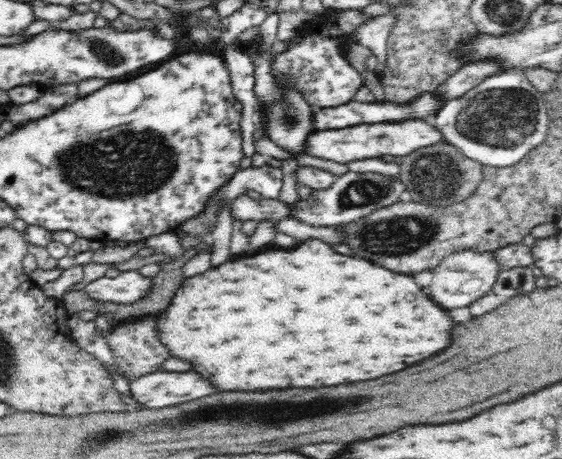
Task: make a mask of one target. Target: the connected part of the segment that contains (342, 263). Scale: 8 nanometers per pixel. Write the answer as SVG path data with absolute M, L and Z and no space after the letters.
M307 240L299 244L293 250L269 250L255 256L239 258L233 262L225 262L217 268L211 268L203 274L197 274L193 278L185 278L181 288L175 292L171 304L167 310L163 310L155 319L155 330L159 330L159 340L173 352L171 356L177 356L185 362L191 362L193 370L205 376L217 390L271 390L271 388L321 388L321 386L337 386L347 382L359 382L359 380L373 380L385 374L399 372L415 362L421 362L435 352L441 352L445 346L449 346L453 320L447 316L443 308L437 308L421 288L415 286L411 276L393 274L381 266L375 266L363 258L353 256L341 256L335 250L331 250L321 240Z

